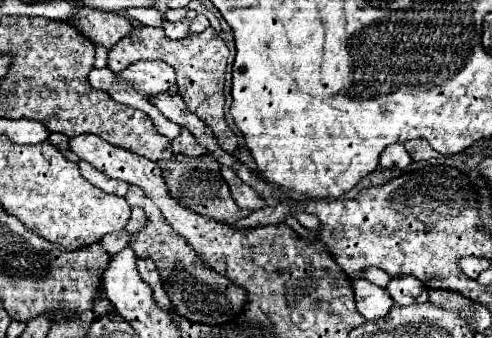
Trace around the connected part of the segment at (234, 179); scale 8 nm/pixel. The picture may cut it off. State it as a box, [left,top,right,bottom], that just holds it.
[221,167,265,211]

